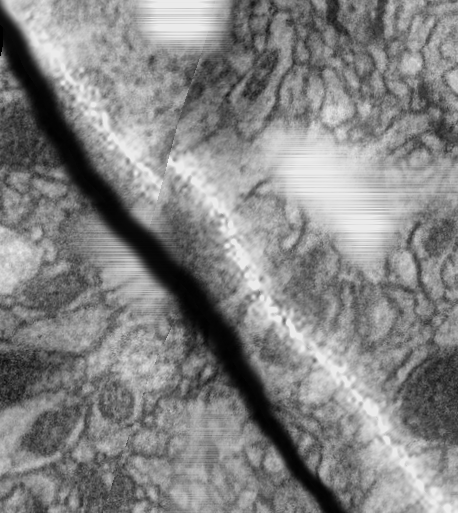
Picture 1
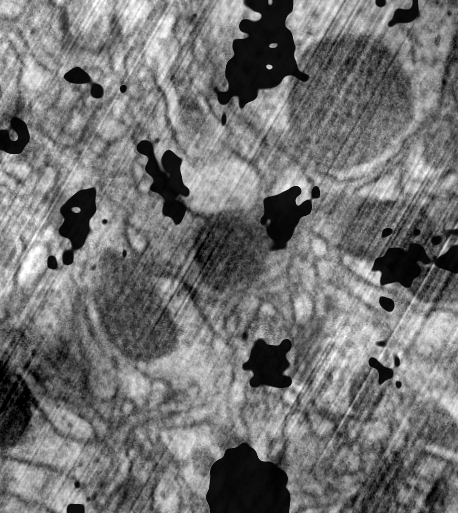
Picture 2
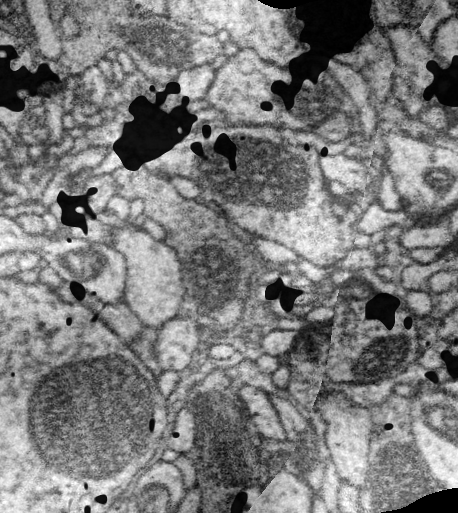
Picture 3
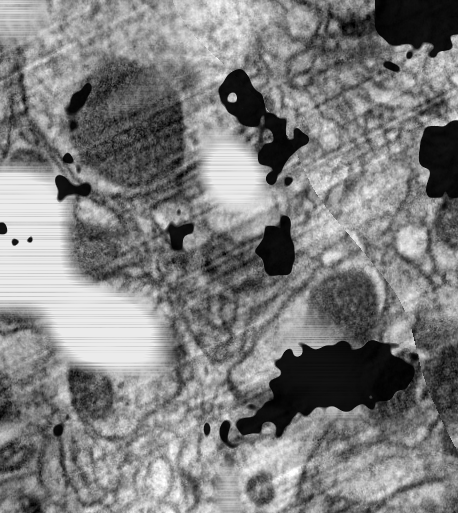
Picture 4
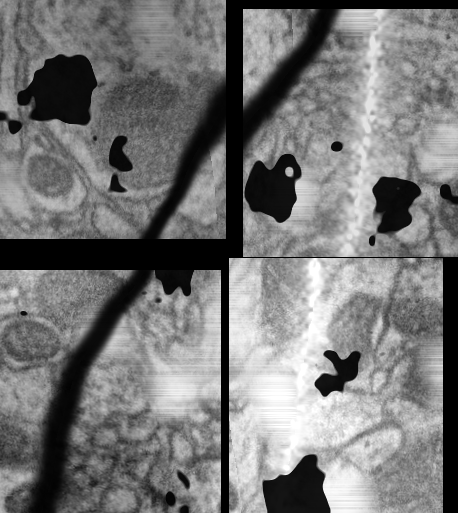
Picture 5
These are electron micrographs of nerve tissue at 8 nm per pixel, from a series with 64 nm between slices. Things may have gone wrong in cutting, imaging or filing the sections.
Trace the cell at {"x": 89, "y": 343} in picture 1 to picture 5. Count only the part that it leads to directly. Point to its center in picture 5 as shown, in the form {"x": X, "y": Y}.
{"x": 25, "y": 396}

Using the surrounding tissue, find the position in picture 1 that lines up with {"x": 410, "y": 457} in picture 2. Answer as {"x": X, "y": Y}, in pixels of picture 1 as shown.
{"x": 65, "y": 469}

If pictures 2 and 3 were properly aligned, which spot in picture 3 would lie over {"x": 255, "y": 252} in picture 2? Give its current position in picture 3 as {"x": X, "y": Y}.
{"x": 221, "y": 303}

